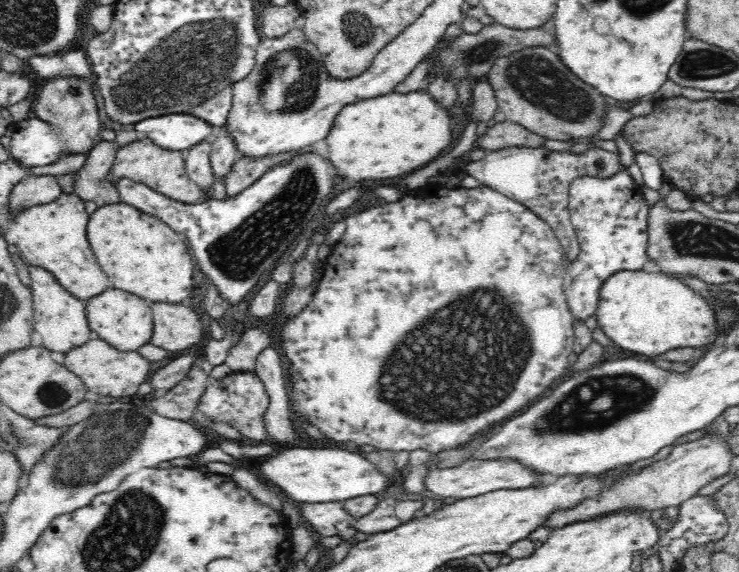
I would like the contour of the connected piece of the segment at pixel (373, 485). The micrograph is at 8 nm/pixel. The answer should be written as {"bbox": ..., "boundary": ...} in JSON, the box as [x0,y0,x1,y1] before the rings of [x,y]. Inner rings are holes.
{"bbox":[256,448,405,505],"boundary":[[[288,448],[278,456],[262,462],[256,472],[264,482],[278,486],[284,496],[290,496],[289,499],[296,505],[345,501],[357,496],[376,494],[405,476],[405,472],[399,472],[399,477],[382,474],[372,462],[364,458],[364,454],[352,454],[338,448]]]}

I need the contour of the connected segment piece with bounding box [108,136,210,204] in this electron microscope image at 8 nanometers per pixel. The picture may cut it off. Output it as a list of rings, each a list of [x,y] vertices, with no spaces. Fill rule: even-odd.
[[[140,136],[136,141],[127,145],[118,146],[115,161],[110,169],[108,178],[111,182],[116,182],[122,178],[134,180],[149,186],[152,190],[160,192],[172,200],[194,203],[200,202],[200,198],[206,200],[210,194],[192,181],[185,171],[184,152],[176,150],[166,150],[154,144],[148,137]]]

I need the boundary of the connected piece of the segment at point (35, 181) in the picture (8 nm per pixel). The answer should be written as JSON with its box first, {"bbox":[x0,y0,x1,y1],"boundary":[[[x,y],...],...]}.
{"bbox":[9,174,62,212],"boundary":[[[28,174],[12,187],[9,196],[9,210],[20,212],[30,206],[52,203],[62,193],[57,177]]]}

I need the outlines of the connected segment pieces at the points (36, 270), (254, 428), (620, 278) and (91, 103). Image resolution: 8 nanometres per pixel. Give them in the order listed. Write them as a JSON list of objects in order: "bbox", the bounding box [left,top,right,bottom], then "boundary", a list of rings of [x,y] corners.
[{"bbox":[28,264,92,353],"boundary":[[[29,264],[28,271],[32,277],[30,288],[33,300],[33,330],[42,337],[43,346],[52,352],[66,353],[88,342],[92,330],[88,328],[85,301],[76,300],[56,282],[56,277],[47,270]]]},{"bbox":[198,371,271,444],"boundary":[[[239,371],[232,372],[220,380],[210,378],[198,409],[210,422],[226,422],[246,438],[256,440],[256,444],[260,444],[262,440],[266,442],[271,440],[264,425],[264,416],[268,406],[269,397],[258,375],[251,371]]]},{"bbox":[595,269,722,356],"boundary":[[[643,269],[620,271],[607,278],[599,292],[595,315],[597,326],[613,344],[646,356],[658,356],[682,346],[703,349],[722,334],[706,298],[678,277]]]},{"bbox":[34,77,100,153],"boundary":[[[62,77],[52,78],[42,86],[34,100],[34,114],[47,122],[60,135],[67,153],[87,153],[99,140],[100,116],[94,99],[94,78]]]}]

